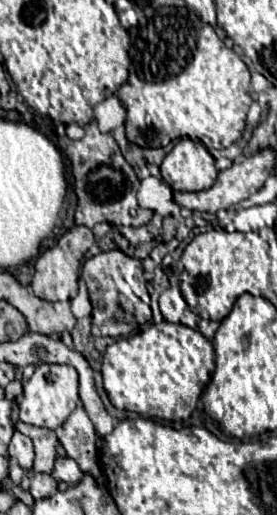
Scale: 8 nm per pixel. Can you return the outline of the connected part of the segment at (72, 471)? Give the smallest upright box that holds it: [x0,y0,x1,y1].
[50,457,82,485]

